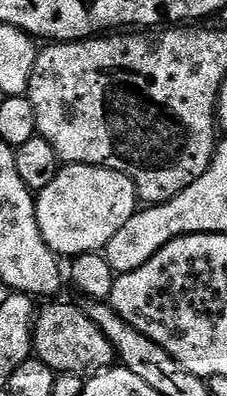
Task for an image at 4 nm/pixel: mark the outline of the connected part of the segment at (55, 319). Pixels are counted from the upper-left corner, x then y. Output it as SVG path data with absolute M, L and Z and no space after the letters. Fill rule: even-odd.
M51 301L48 307L38 308L35 316L34 358L45 361L45 365L49 365L49 369L56 373L77 373L84 377L116 366L115 350L113 345L109 345L109 337L105 337L105 333L101 333L101 329L89 321L82 306L55 302L59 301Z

